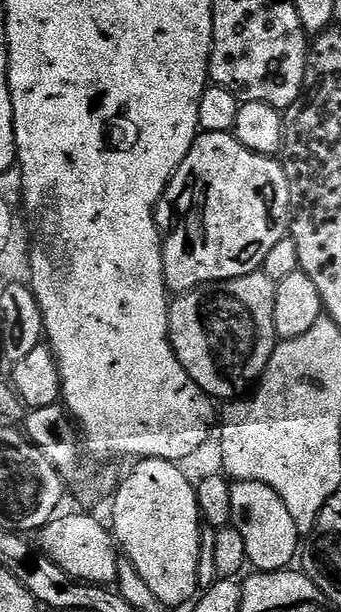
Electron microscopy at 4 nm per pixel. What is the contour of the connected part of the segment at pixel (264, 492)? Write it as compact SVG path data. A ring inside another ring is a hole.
M237 480L232 483L233 494L233 527L240 532L245 544L246 563L255 572L281 572L296 563L301 552L301 534L297 530L297 522L289 515L285 502L281 502L281 494L265 482L249 482Z

